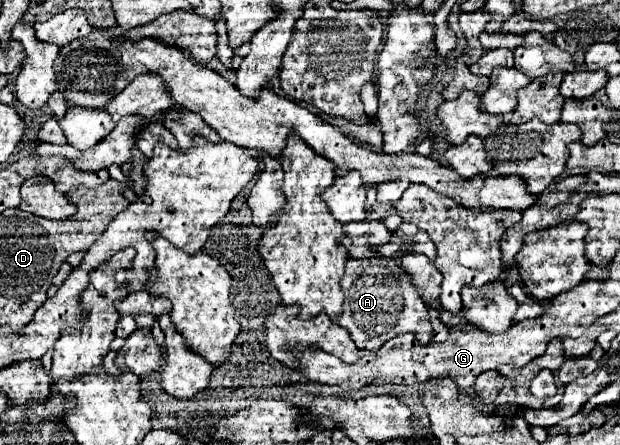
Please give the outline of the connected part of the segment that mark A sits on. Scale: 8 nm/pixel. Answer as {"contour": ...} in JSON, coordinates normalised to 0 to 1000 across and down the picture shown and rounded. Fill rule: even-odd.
{"contour":[[[563,580],[556,593],[556,620],[550,629],[550,647],[556,661],[556,701],[547,728],[566,751],[576,782],[585,787],[611,787],[624,764],[637,760],[640,751],[669,746],[677,773],[695,769],[697,733],[692,719],[689,688],[676,670],[673,652],[660,634],[660,620],[644,607],[644,598],[631,602],[624,616],[615,620],[579,620],[579,584]]]}

